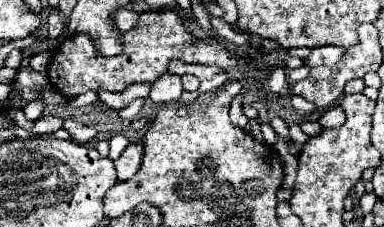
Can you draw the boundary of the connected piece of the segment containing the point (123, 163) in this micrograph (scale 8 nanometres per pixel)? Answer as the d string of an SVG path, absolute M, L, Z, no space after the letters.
M136 141L130 143L120 155L120 159L114 161L116 171L118 171L118 181L128 181L130 177L134 177L142 165L142 157L144 157L144 145Z

